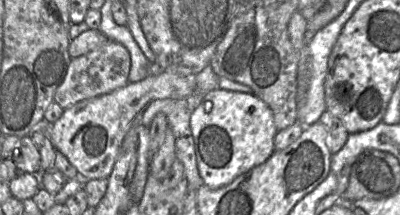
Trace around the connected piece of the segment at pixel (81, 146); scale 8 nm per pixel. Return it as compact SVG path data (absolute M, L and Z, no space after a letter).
M157 71L139 82L128 82L125 86L108 94L80 101L64 109L61 117L53 124L51 142L56 151L61 152L69 160L84 180L108 178L130 125L134 121L140 121L143 110L148 104L157 99L186 99L194 92L194 77Z

